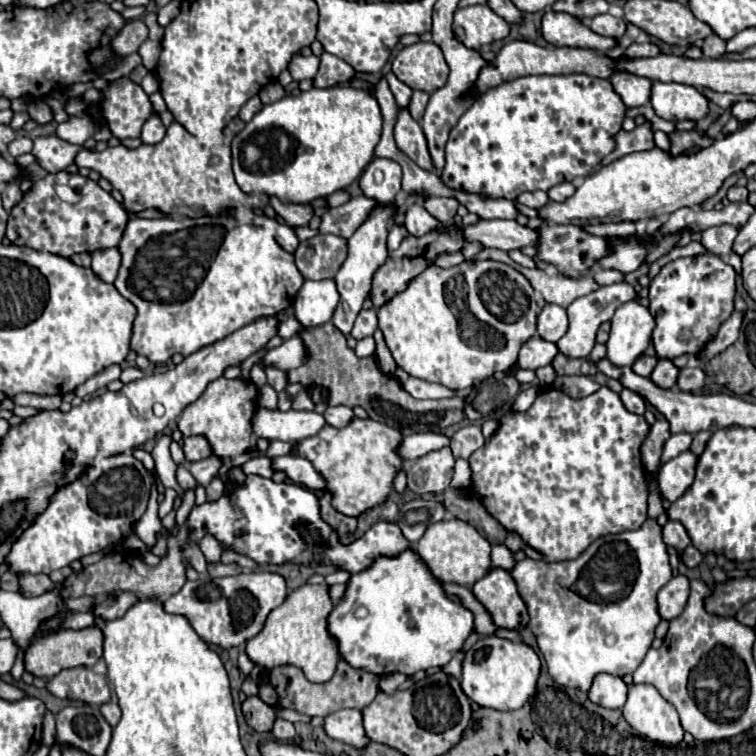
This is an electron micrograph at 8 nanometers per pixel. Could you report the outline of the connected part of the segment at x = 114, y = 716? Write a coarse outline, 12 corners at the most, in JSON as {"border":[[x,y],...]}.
{"border":[[114,700],[102,704],[100,712],[110,726],[120,720],[120,706]]}

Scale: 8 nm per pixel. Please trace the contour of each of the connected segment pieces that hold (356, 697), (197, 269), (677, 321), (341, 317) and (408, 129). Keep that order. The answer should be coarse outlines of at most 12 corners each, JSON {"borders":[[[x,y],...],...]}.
{"borders":[[[338,662],[330,682],[314,684],[296,666],[262,672],[270,706],[328,716],[366,708],[378,676]],[[226,216],[130,218],[130,348],[190,356],[294,302],[294,256]],[[698,254],[650,282],[660,358],[696,354],[734,310],[736,272]],[[376,206],[348,240],[334,276],[340,304],[332,322],[350,334],[388,258],[392,206]],[[400,108],[394,140],[402,154],[434,170],[422,126]]]}

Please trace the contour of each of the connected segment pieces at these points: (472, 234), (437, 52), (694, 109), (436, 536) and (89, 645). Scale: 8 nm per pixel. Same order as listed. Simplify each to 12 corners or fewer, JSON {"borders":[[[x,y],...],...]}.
{"borders":[[[516,220],[462,226],[464,242],[514,250],[532,246],[536,232]],[[434,42],[400,50],[392,72],[428,94],[448,80],[448,64]],[[652,82],[650,104],[670,122],[700,120],[708,100],[694,86]],[[460,520],[428,526],[418,556],[442,582],[472,586],[490,542]],[[102,630],[54,632],[26,650],[26,670],[52,678],[92,668],[102,656]]]}

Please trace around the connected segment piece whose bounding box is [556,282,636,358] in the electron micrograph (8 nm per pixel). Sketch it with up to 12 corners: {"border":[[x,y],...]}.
{"border":[[628,282],[574,300],[568,332],[556,342],[568,358],[588,358],[596,330],[634,300]]}

